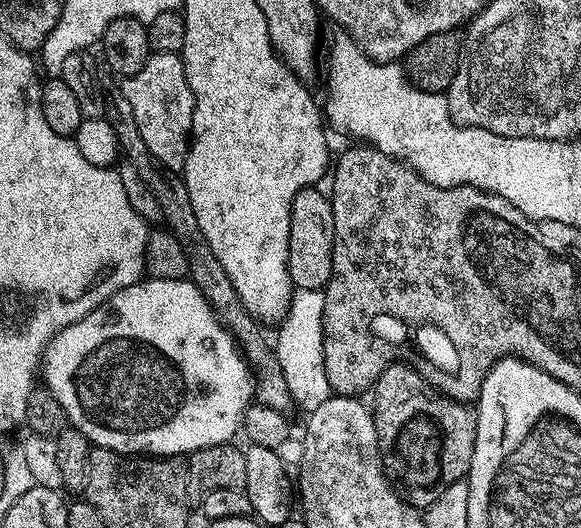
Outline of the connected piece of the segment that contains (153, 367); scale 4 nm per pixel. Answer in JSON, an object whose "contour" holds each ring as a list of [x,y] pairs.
{"contour":[[[144,277],[139,282],[129,285],[125,289],[121,289],[113,297],[109,297],[97,309],[93,309],[93,313],[89,313],[85,317],[81,317],[81,321],[77,321],[73,325],[69,325],[65,329],[55,334],[51,339],[51,343],[47,346],[45,352],[45,362],[41,367],[42,374],[47,374],[45,386],[48,391],[53,393],[53,397],[57,397],[57,401],[61,401],[61,409],[65,409],[67,414],[67,422],[70,426],[76,427],[81,433],[85,433],[85,437],[96,447],[104,447],[110,451],[120,451],[122,455],[138,455],[140,457],[187,457],[193,451],[200,451],[206,447],[213,445],[221,445],[222,443],[230,443],[236,437],[235,434],[240,434],[241,424],[243,422],[243,415],[248,407],[253,403],[253,371],[249,366],[235,336],[228,328],[220,323],[219,318],[216,317],[214,309],[207,304],[207,298],[201,293],[201,289],[197,289],[197,285],[192,283],[190,278],[186,279],[153,279]]]}

